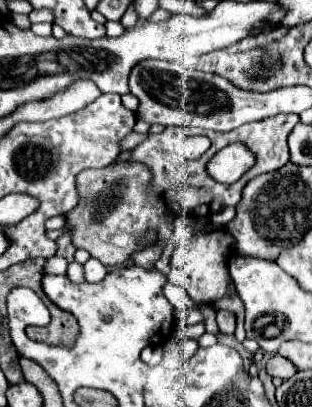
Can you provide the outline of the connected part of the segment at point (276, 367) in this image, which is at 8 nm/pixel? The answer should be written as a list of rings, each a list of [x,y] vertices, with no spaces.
[[[272,357],[268,359],[266,363],[266,371],[272,375],[272,377],[282,377],[282,379],[288,379],[290,375],[296,373],[296,367],[292,363],[288,363],[284,357]]]

